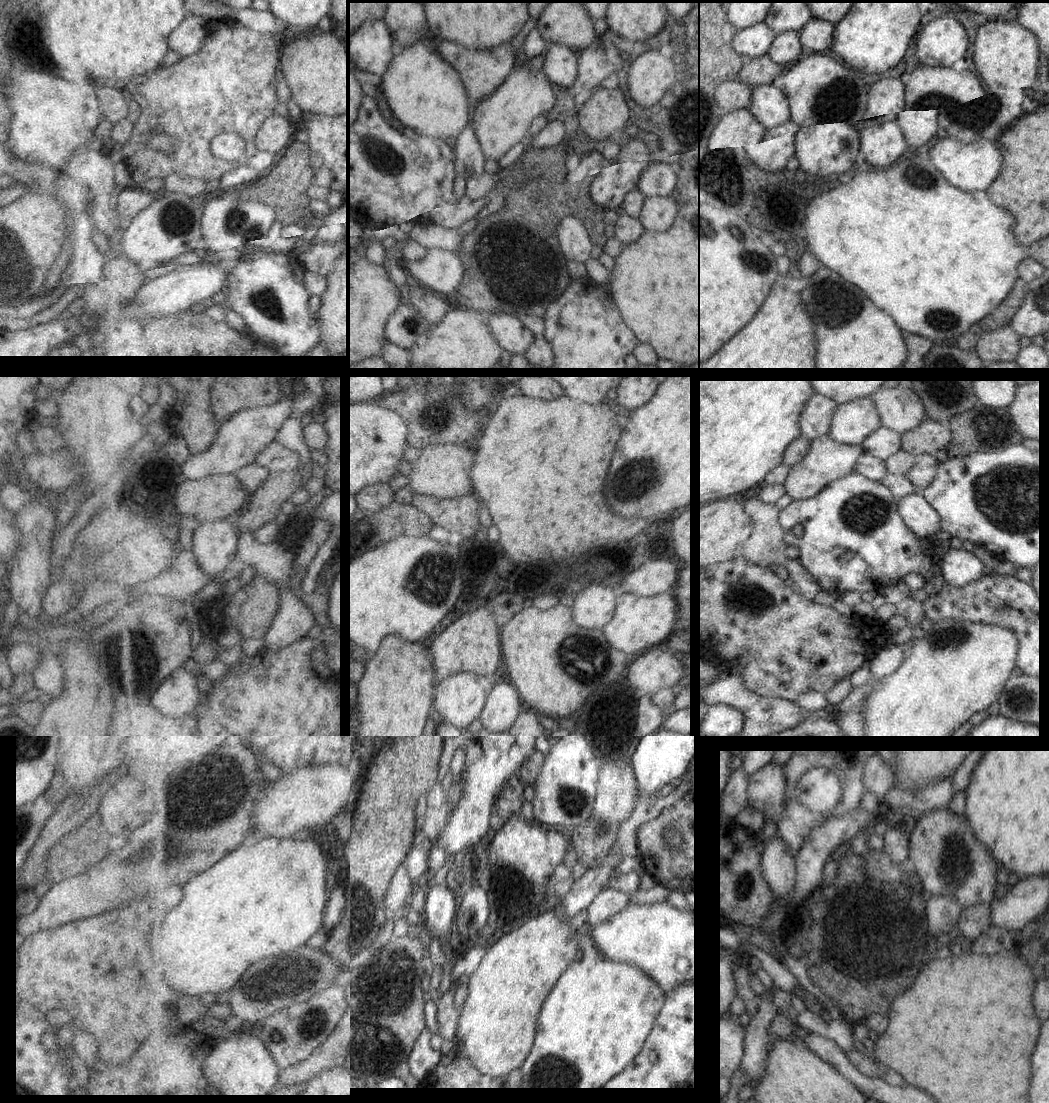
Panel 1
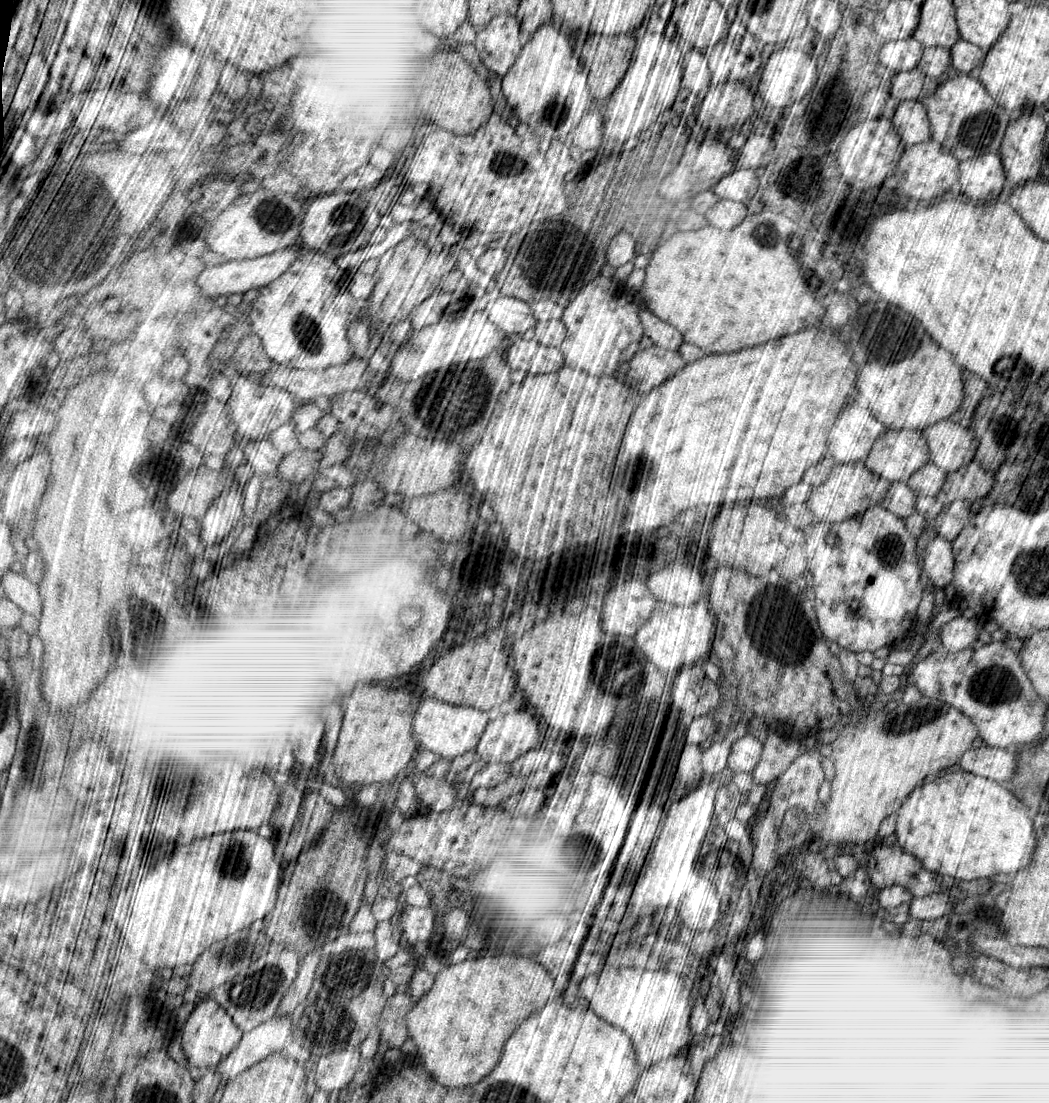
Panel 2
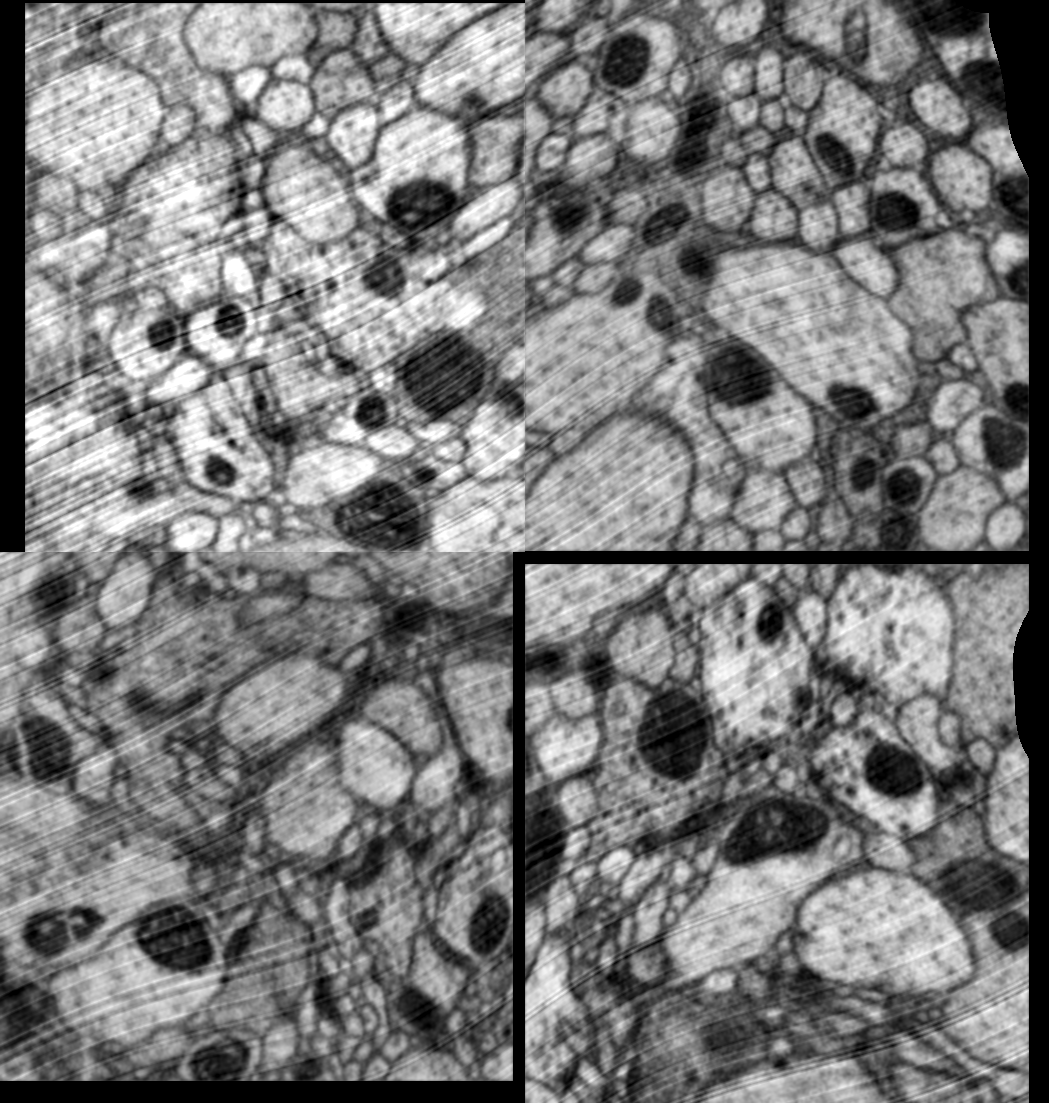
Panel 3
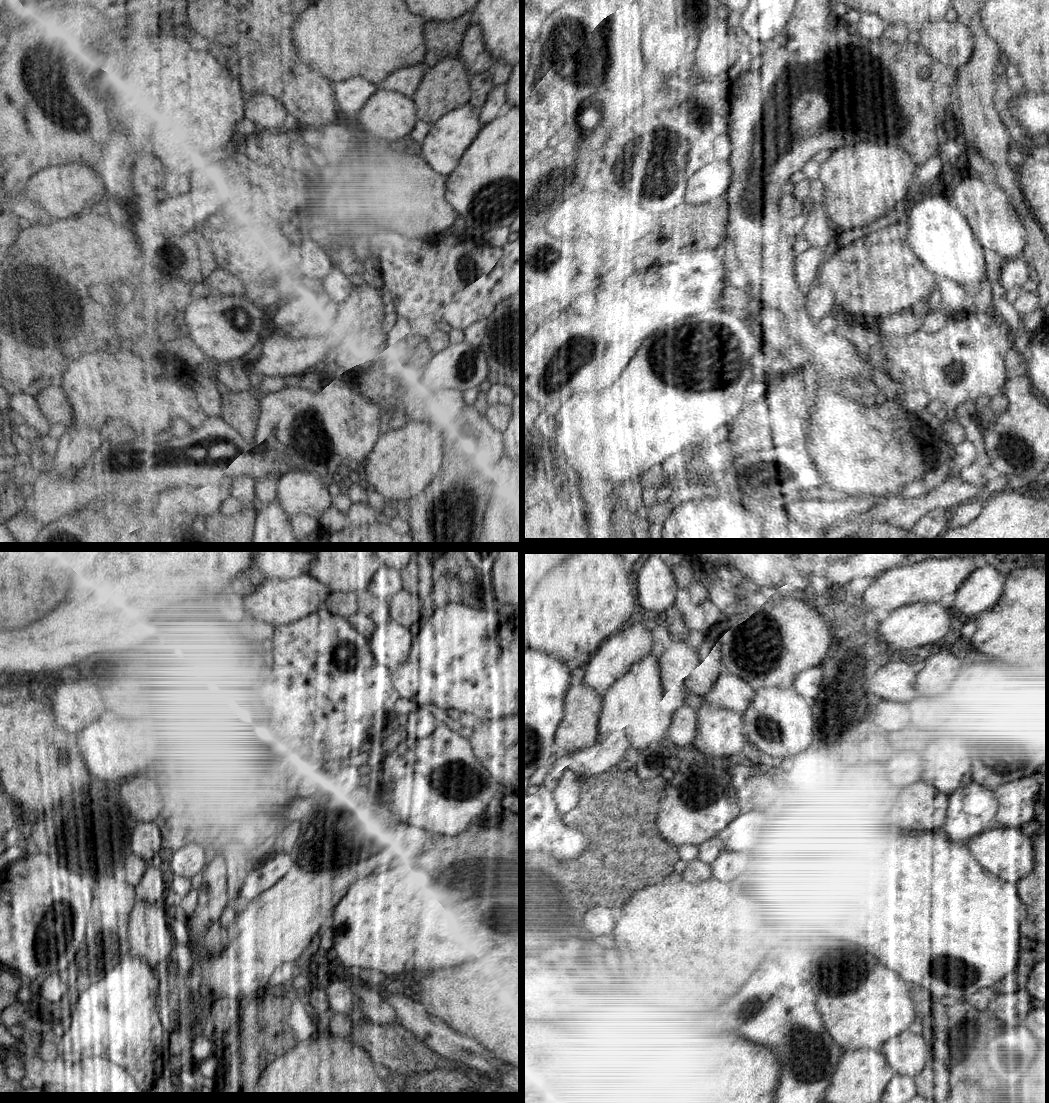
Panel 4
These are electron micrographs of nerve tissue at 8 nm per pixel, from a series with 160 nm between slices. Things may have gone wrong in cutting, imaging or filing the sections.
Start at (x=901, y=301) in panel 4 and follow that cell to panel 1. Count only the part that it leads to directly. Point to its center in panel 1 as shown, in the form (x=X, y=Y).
(x=399, y=693)

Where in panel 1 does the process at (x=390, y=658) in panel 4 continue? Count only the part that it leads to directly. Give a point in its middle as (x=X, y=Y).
(x=922, y=518)

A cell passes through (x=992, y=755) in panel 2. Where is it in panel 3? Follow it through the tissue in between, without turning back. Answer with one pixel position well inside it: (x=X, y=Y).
(x=885, y=851)

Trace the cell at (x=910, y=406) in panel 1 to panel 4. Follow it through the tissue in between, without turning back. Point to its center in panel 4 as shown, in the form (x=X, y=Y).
(x=908, y=1053)

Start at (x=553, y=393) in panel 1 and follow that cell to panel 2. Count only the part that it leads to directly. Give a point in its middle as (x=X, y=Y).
(x=528, y=355)

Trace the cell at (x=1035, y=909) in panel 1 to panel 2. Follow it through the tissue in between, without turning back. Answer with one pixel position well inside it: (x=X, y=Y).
(x=934, y=905)

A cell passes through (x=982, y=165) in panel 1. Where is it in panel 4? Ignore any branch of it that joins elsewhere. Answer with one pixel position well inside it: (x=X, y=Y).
(x=1005, y=852)

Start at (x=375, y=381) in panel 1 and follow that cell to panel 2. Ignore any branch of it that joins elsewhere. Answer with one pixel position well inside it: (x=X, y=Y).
(x=351, y=376)

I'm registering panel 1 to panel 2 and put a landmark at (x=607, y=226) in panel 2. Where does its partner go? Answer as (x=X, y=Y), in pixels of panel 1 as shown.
(x=556, y=230)

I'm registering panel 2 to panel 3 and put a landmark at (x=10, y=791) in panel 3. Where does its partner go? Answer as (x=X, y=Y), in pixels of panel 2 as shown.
(x=107, y=683)

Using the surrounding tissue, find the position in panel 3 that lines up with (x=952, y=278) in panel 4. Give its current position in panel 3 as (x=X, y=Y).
(x=362, y=803)

